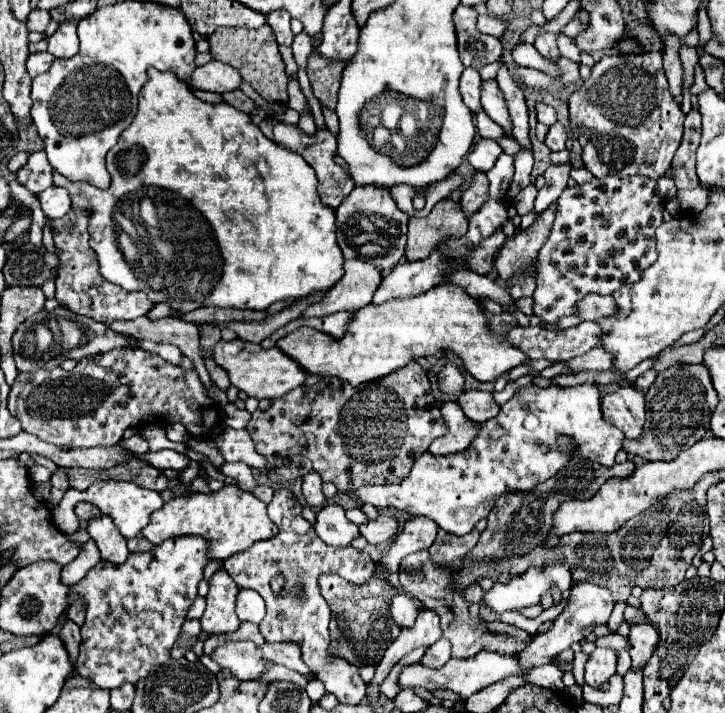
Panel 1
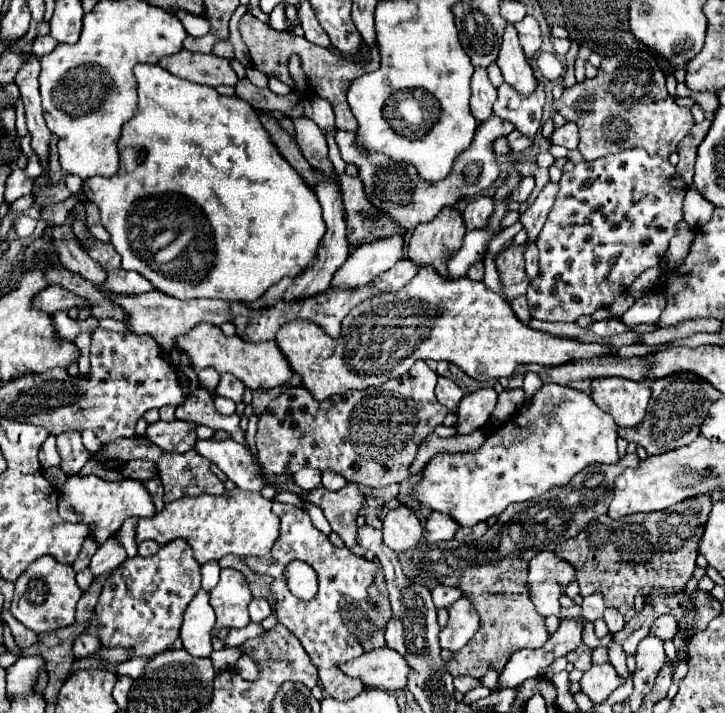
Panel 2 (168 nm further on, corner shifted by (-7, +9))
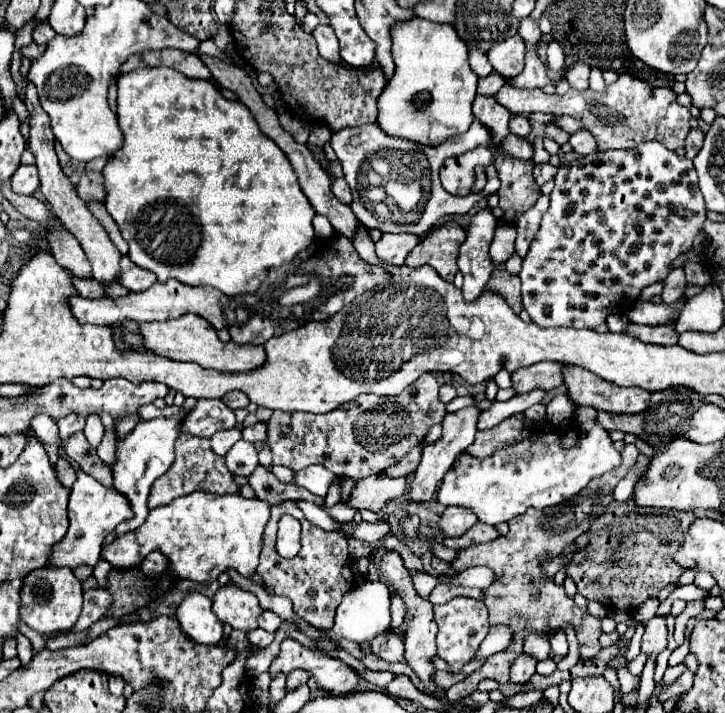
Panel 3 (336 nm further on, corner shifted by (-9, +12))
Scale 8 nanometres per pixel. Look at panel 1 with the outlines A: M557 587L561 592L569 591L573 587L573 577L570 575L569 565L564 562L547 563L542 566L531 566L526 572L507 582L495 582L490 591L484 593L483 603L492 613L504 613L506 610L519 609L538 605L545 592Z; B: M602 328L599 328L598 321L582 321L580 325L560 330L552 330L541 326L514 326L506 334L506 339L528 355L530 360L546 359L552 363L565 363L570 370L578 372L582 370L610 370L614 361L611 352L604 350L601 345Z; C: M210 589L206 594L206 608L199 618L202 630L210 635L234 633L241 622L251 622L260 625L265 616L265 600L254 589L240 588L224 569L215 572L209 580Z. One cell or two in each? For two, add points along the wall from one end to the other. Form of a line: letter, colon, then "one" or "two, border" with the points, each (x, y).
A: one
B: two, border (600, 345), (595, 345), (584, 353), (575, 355), (564, 362)
C: two, border (241, 588), (235, 601), (235, 614), (241, 621)

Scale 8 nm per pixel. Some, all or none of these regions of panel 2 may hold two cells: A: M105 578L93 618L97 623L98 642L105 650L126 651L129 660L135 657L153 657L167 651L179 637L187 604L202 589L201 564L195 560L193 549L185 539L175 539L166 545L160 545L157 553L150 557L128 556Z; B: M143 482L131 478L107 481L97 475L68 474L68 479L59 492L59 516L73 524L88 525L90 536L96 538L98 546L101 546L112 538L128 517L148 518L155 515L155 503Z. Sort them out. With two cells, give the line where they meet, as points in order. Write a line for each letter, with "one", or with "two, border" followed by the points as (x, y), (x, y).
A: one
B: one

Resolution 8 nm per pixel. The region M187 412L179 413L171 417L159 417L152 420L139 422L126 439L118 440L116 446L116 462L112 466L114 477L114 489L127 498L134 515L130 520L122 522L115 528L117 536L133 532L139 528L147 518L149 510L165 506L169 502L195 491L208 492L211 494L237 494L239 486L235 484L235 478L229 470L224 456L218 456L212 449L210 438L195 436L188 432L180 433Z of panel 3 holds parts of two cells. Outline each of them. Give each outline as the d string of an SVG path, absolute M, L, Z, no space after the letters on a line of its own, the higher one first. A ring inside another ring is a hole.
M187 412L179 413L171 417L159 417L152 420L139 422L126 439L118 440L116 446L116 462L112 466L114 477L114 489L127 498L134 515L130 520L122 522L115 528L117 536L133 532L139 528L147 518L147 497L151 484L159 476L166 474L175 462L175 443L180 436L180 426L183 424Z
M188 432L180 433L175 443L175 462L171 468L159 476L151 484L147 497L147 508L159 508L169 502L195 491L208 492L211 494L237 494L239 486L235 484L235 478L229 470L224 456L218 456L212 449L210 438L195 436Z

